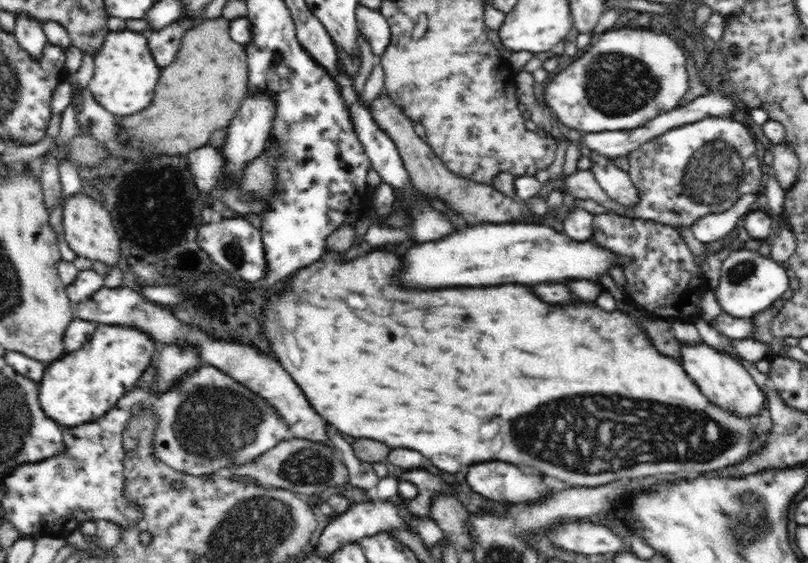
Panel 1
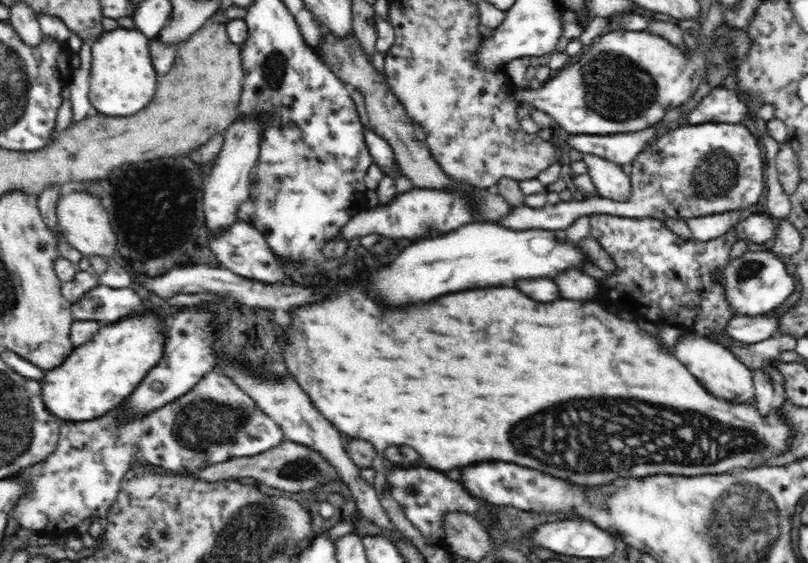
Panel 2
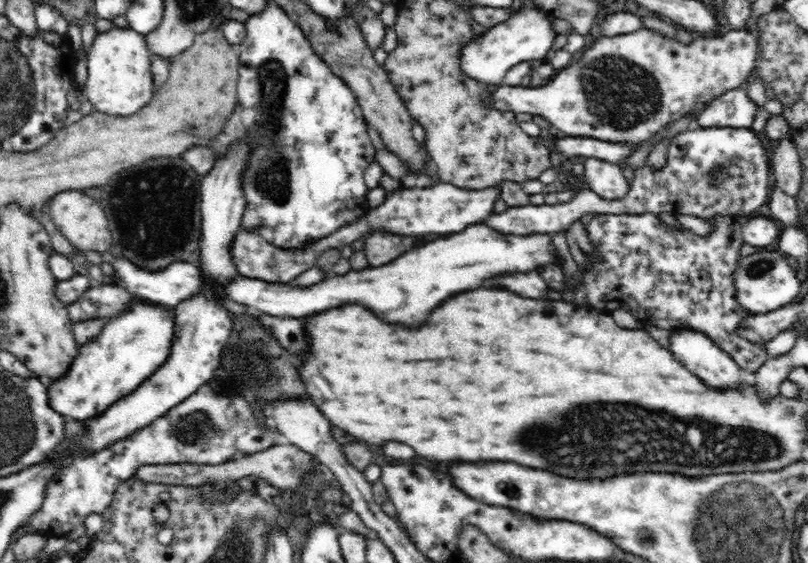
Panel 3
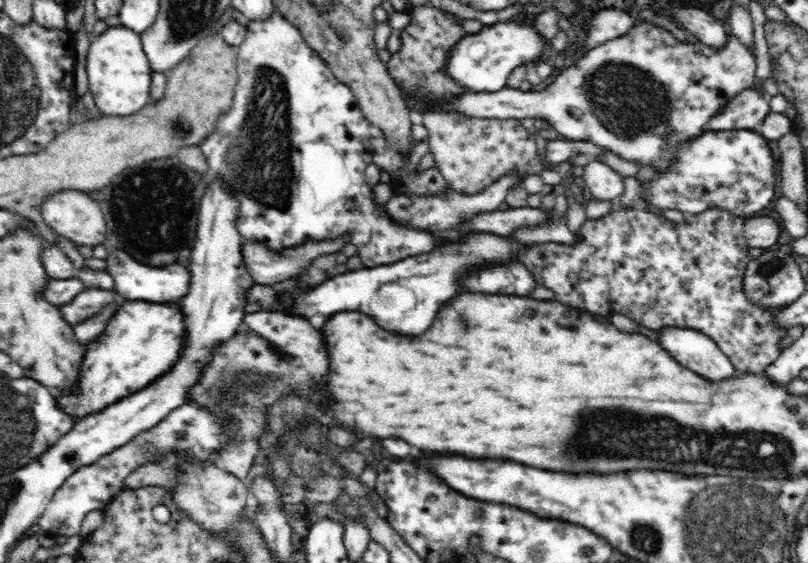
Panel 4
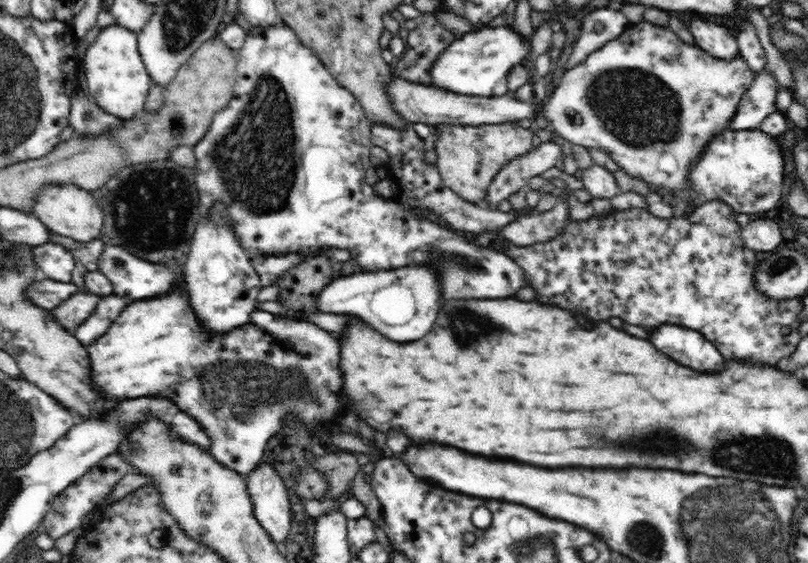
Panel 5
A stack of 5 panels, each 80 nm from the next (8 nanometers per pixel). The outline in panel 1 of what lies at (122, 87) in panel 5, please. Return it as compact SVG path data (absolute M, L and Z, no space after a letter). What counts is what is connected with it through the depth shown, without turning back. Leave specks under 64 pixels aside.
M129 29L110 31L101 49L92 54L95 63L89 89L99 102L116 117L125 117L144 110L154 98L160 67L154 61L146 33Z

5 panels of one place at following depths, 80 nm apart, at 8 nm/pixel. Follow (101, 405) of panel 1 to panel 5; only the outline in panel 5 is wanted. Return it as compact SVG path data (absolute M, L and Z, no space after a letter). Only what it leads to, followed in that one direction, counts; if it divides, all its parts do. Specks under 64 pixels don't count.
M178 286L160 294L160 298L130 302L106 334L87 348L91 384L96 385L105 400L120 402L144 395L164 395L166 399L174 400L178 411L192 414L208 431L212 438L209 452L213 457L244 478L260 462L268 440L284 426L284 416L294 414L310 432L314 432L316 426L328 426L342 416L342 398L338 398L342 378L338 378L338 366L334 366L334 380L316 378L316 372L306 370L308 366L320 366L318 358L310 362L310 358L280 344L252 324L234 328L232 332L212 334L200 326L188 298L185 286Z

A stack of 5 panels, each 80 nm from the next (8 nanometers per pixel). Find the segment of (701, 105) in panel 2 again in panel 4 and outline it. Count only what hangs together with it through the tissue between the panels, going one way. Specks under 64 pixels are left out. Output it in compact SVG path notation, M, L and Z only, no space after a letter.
M746 88L706 122L709 130L753 130L770 112L770 104L764 100L763 89Z

